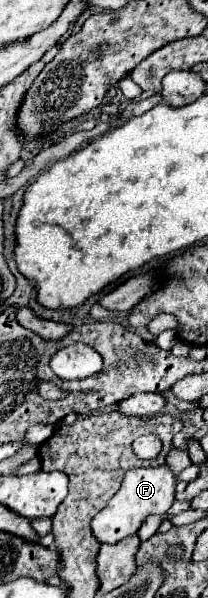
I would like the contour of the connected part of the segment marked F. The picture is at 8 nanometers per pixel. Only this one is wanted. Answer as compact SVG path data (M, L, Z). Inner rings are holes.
M169 466L129 470L123 478L119 492L91 520L93 536L99 540L99 544L115 544L131 534L137 534L137 530L141 528L141 524L145 522L147 516L151 516L151 514L163 516L171 508L171 504L175 502L175 484L177 484L177 478L171 474Z

